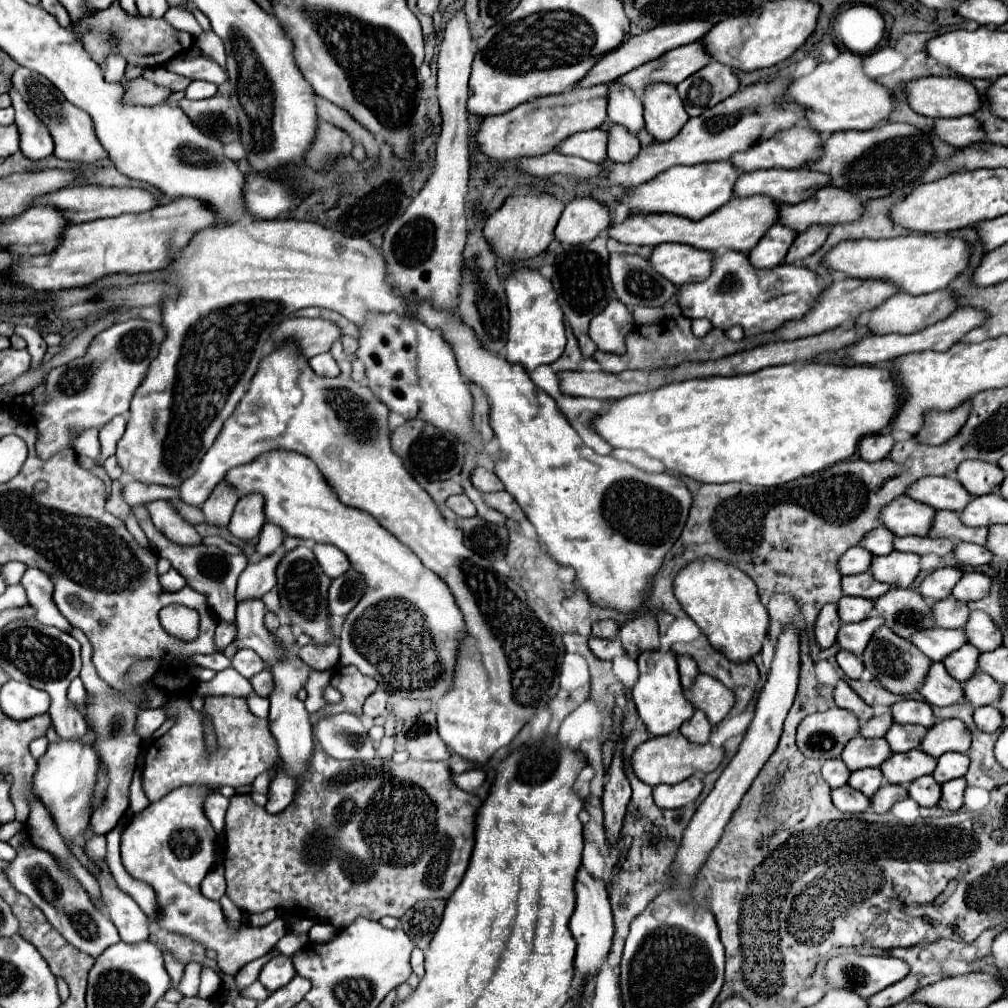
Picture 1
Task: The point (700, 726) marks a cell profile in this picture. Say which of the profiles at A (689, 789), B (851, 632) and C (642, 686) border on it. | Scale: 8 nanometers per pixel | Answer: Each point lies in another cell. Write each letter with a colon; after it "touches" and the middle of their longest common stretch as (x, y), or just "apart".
A: apart
B: apart
C: touches (686, 720)

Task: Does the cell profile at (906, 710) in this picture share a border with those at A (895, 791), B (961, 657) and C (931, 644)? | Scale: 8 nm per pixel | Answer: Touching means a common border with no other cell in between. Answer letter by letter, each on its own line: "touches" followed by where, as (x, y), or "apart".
A: apart
B: apart
C: apart

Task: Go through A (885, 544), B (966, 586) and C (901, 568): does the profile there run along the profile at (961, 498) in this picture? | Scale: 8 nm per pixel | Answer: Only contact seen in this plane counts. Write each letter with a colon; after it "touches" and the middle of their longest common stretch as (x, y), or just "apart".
A: apart
B: apart
C: apart

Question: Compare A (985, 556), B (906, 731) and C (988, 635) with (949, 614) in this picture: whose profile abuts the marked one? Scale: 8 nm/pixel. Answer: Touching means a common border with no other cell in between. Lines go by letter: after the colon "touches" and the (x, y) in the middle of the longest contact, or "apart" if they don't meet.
A: apart
B: apart
C: touches (967, 620)

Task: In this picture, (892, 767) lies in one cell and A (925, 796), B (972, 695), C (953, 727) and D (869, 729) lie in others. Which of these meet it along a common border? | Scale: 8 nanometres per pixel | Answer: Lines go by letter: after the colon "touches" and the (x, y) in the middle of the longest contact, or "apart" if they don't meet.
A: touches (918, 778)
B: apart
C: touches (927, 754)
D: apart

